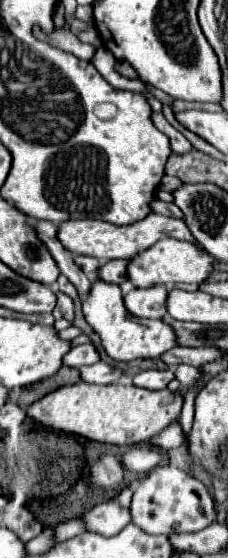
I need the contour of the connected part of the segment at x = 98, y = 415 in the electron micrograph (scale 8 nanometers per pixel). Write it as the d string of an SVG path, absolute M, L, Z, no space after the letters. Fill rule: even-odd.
M77 382L71 386L63 386L31 404L27 408L27 416L35 418L43 426L51 426L69 434L79 434L95 442L131 446L147 442L161 430L171 426L175 418L181 414L181 406L183 396L171 390L145 390L133 384L97 386Z

